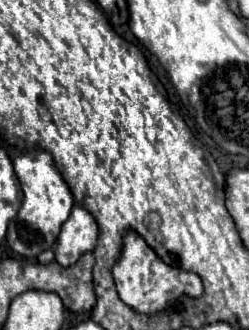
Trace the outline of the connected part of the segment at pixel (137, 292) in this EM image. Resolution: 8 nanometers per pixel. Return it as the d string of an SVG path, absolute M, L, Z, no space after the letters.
M128 230L124 234L122 252L112 268L112 276L120 300L140 314L158 314L166 310L172 302L176 302L182 294L190 298L198 298L202 294L202 282L194 272L182 272L180 268L170 268L168 264L164 264L144 242L144 238L138 236L138 232L134 230Z

